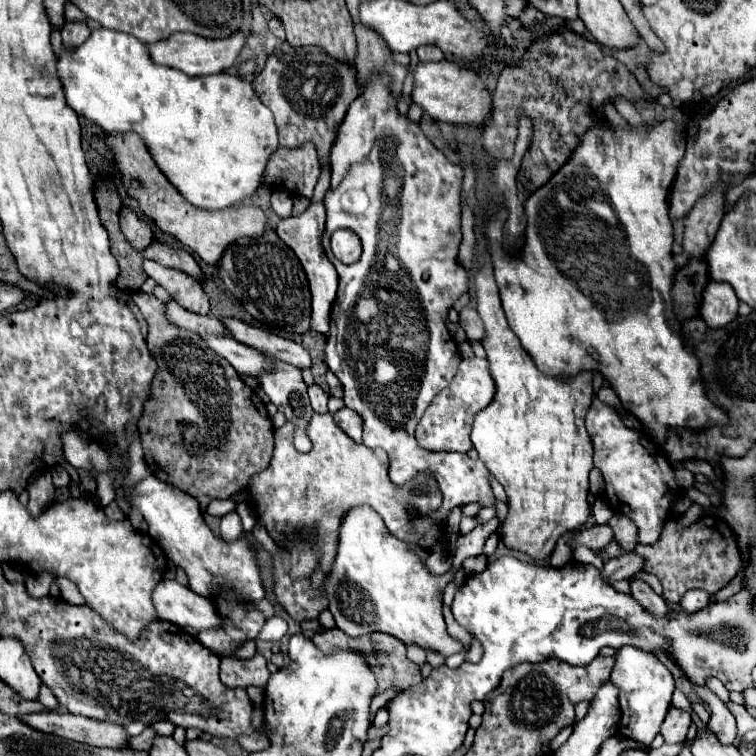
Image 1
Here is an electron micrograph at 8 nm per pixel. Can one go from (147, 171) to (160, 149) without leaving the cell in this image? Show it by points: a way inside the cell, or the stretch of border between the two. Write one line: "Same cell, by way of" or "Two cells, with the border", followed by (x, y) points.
Two cells, with the border (125, 132), (134, 131), (143, 140), (157, 167), (177, 188), (180, 194)

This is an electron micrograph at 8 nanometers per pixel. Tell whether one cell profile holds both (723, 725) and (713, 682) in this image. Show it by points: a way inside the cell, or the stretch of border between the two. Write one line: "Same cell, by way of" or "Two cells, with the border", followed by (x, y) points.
Two cells, with the border (706, 686), (710, 688), (712, 693), (714, 693), (720, 698), (720, 700), (724, 703), (724, 705), (726, 705), (726, 707), (728, 707)

